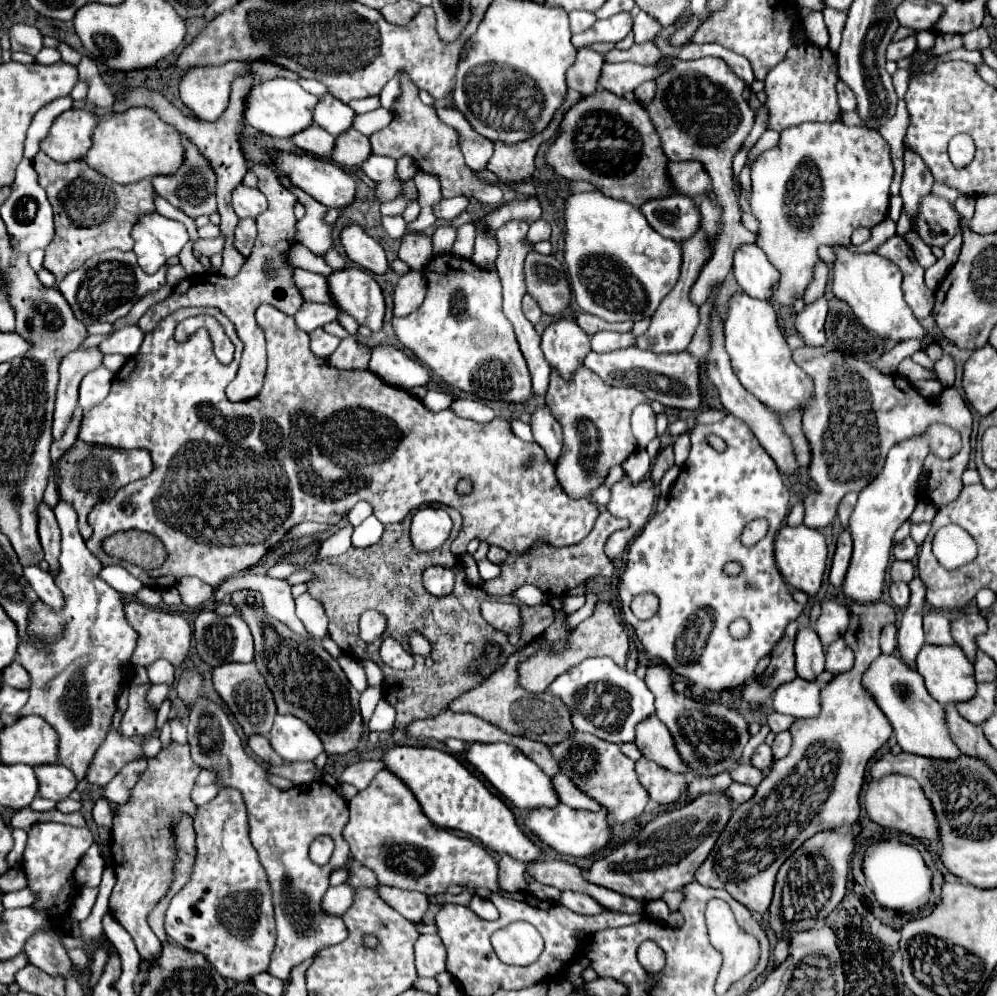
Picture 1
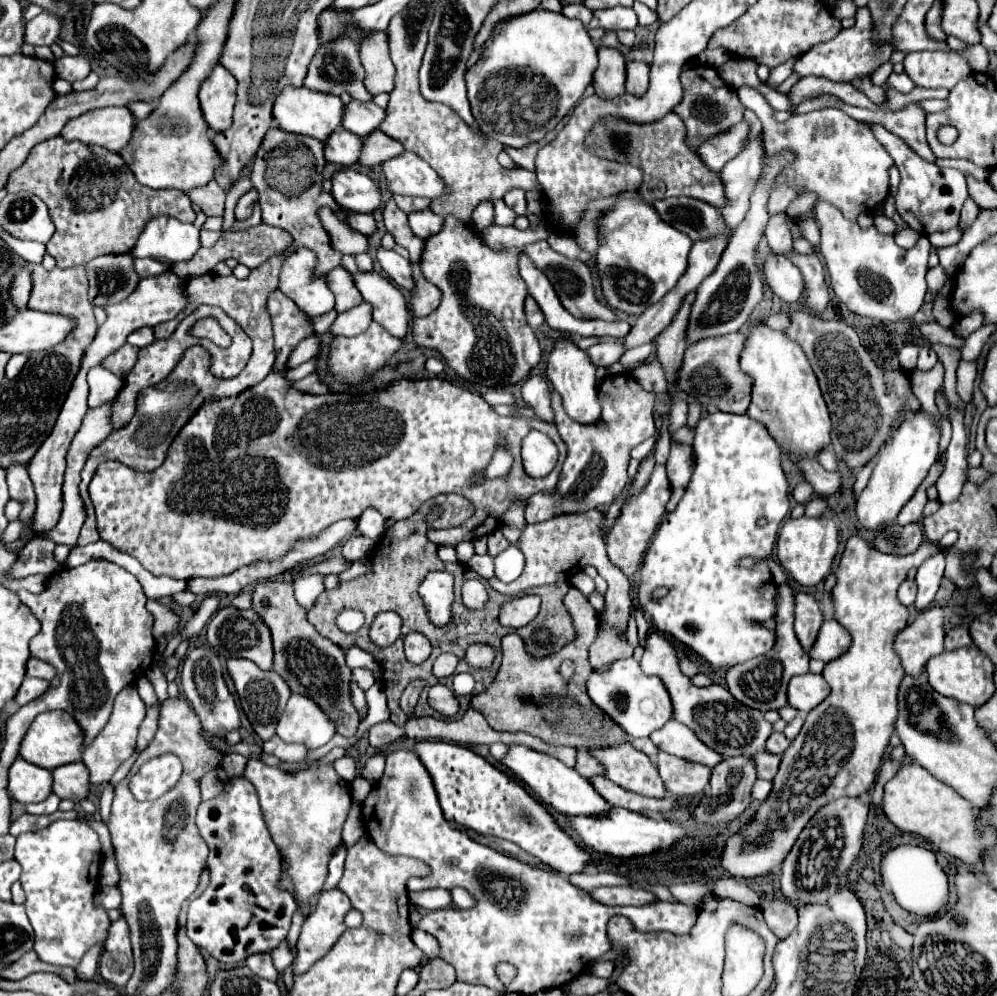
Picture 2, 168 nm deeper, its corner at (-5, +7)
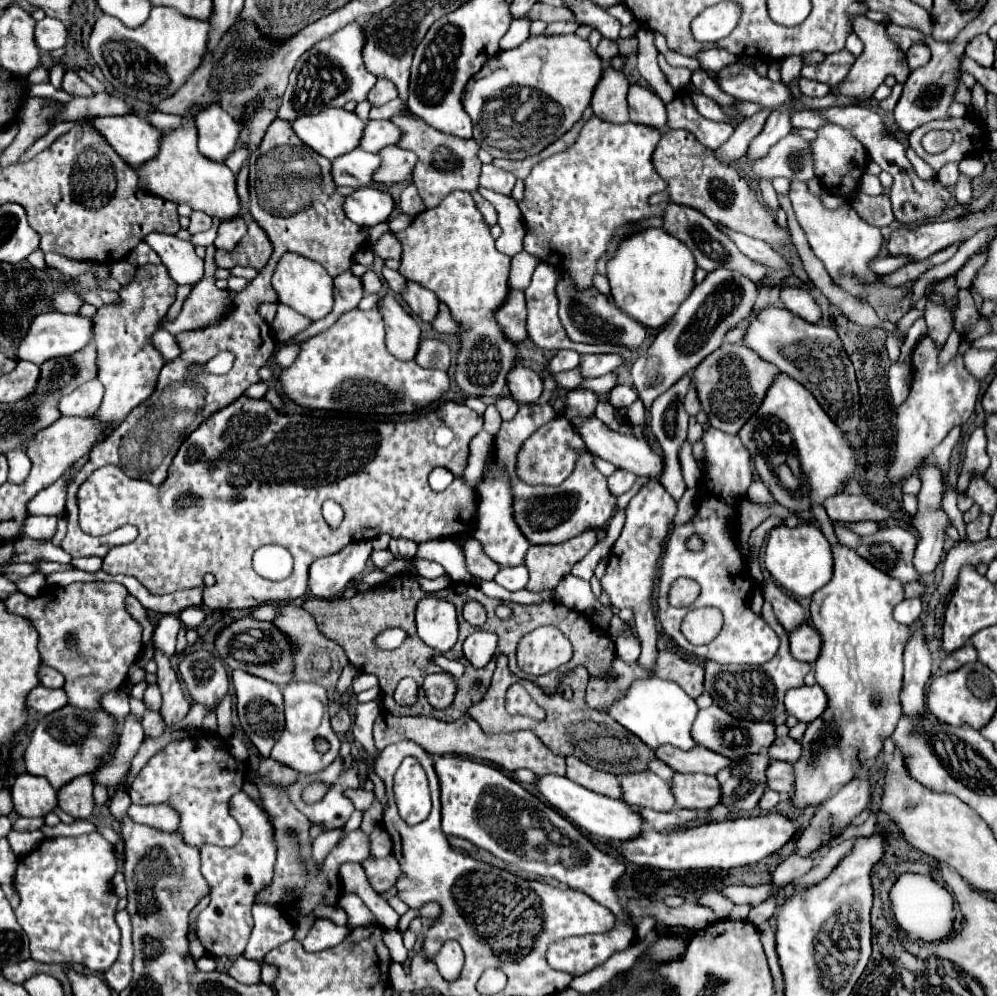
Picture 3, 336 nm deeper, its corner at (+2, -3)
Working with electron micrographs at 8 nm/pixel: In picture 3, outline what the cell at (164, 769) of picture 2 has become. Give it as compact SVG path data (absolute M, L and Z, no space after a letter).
M205 733L195 739L171 743L155 757L151 757L127 789L127 793L137 805L169 801L175 809L179 809L179 831L185 835L185 843L193 843L197 847L201 843L233 847L241 839L241 829L229 815L227 803L231 795L241 789L245 773L247 765L237 763L219 737Z

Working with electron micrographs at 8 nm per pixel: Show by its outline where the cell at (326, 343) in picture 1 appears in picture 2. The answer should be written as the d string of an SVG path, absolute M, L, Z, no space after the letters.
M308 337L308 339L300 341L300 345L290 353L286 367L288 367L288 369L294 369L294 367L302 365L304 361L312 359L312 357L318 353L318 349L320 349L320 341L318 341L316 337Z

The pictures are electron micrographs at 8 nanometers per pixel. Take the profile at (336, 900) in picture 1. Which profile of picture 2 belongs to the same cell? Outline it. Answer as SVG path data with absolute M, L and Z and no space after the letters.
M330 889L322 893L316 911L302 925L294 973L304 973L312 961L322 959L332 949L338 937L346 931L344 915L350 909L350 899L342 891Z

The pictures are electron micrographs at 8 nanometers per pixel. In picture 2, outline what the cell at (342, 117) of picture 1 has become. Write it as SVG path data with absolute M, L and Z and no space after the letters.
M352 101L346 105L346 115L344 115L344 129L350 133L356 133L360 137L368 137L380 127L380 121L384 121L386 111L374 105L372 101Z

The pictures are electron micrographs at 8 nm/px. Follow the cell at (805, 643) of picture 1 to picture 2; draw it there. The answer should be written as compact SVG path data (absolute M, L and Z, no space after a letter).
M796 593L794 595L794 631L804 647L804 651L810 651L820 627L822 627L822 611L816 603L816 599L808 593Z

